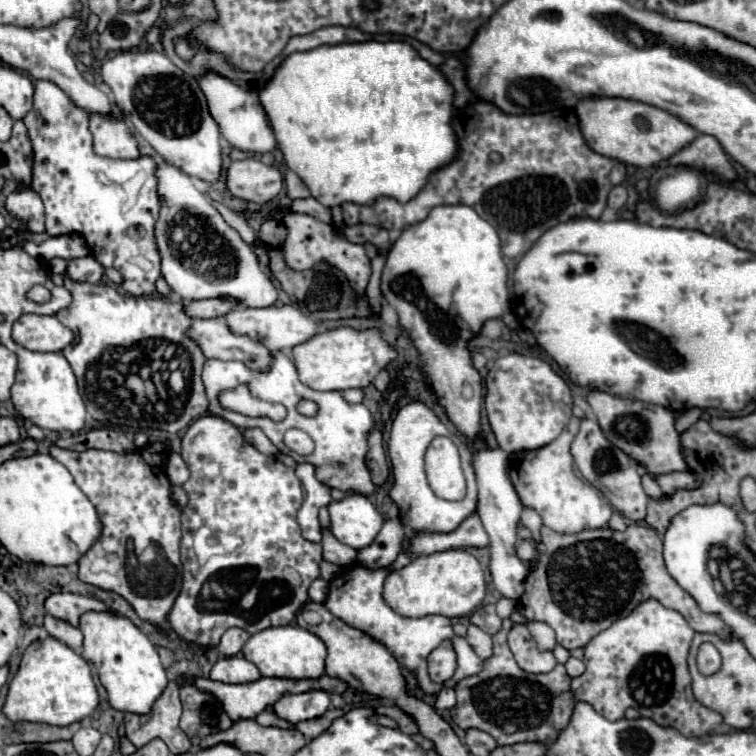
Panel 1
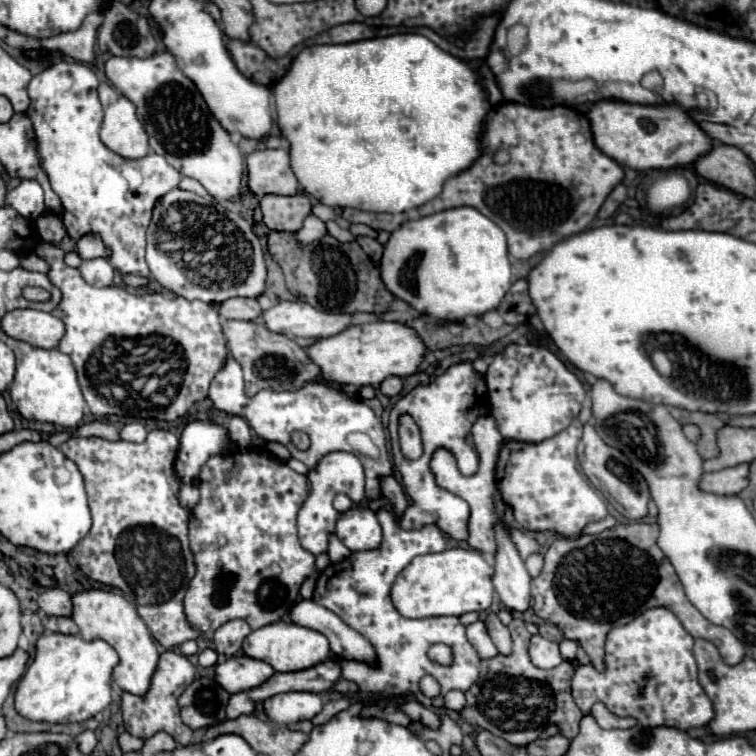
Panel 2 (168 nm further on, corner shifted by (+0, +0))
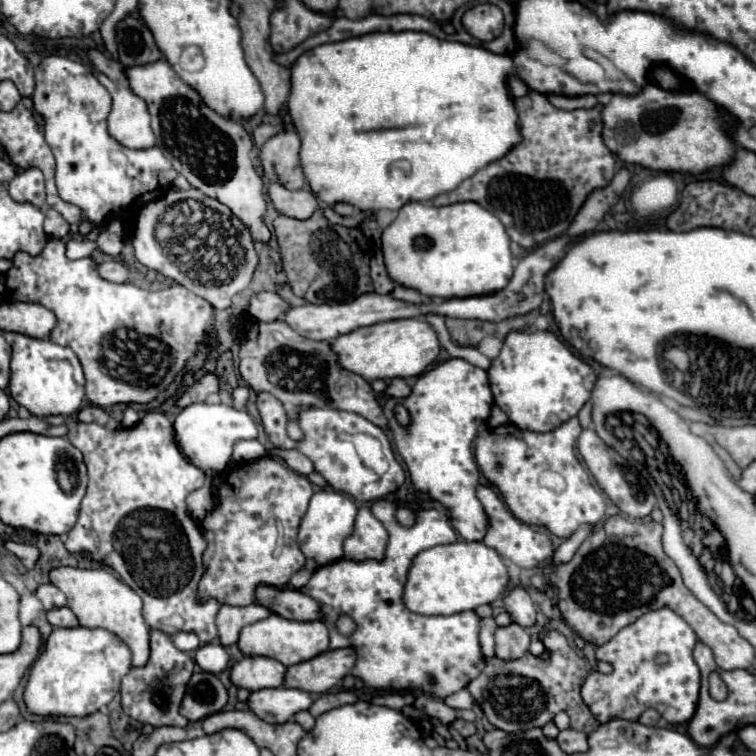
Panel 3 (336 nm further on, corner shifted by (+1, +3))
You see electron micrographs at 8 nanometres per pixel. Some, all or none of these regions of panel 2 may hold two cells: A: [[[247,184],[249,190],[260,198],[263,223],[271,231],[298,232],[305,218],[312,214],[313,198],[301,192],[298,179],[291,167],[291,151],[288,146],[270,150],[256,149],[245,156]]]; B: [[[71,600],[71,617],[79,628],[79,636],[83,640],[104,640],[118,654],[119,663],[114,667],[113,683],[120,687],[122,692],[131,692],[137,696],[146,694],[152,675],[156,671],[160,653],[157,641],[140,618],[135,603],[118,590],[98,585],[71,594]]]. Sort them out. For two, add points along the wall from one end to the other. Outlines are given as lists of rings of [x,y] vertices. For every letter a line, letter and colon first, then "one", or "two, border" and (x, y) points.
A: two, border (300, 192), (289, 195), (266, 193), (259, 197)
B: one

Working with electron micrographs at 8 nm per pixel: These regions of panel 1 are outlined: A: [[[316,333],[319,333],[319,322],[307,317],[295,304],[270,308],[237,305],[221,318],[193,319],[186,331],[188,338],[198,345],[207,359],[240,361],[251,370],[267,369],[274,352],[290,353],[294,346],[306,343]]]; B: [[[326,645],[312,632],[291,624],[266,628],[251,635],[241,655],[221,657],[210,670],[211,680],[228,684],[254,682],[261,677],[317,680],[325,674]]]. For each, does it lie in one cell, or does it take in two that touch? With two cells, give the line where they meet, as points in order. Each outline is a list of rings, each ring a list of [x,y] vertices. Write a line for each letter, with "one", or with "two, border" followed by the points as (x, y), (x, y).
A: two, border (223, 317), (222, 319), (233, 332), (258, 340), (272, 353)
B: two, border (241, 654), (257, 667), (261, 676)

